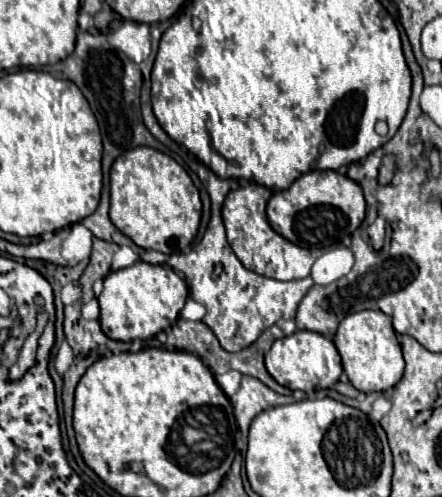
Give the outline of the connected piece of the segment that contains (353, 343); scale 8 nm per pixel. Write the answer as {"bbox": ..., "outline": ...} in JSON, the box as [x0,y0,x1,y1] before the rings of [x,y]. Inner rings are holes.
{"bbox":[333,311,405,393],"outline":[[[359,311],[353,315],[347,315],[335,333],[333,339],[341,361],[343,371],[347,373],[349,381],[357,391],[373,393],[373,391],[387,391],[393,385],[399,383],[405,361],[401,355],[401,345],[397,343],[391,319],[381,311]]]}

